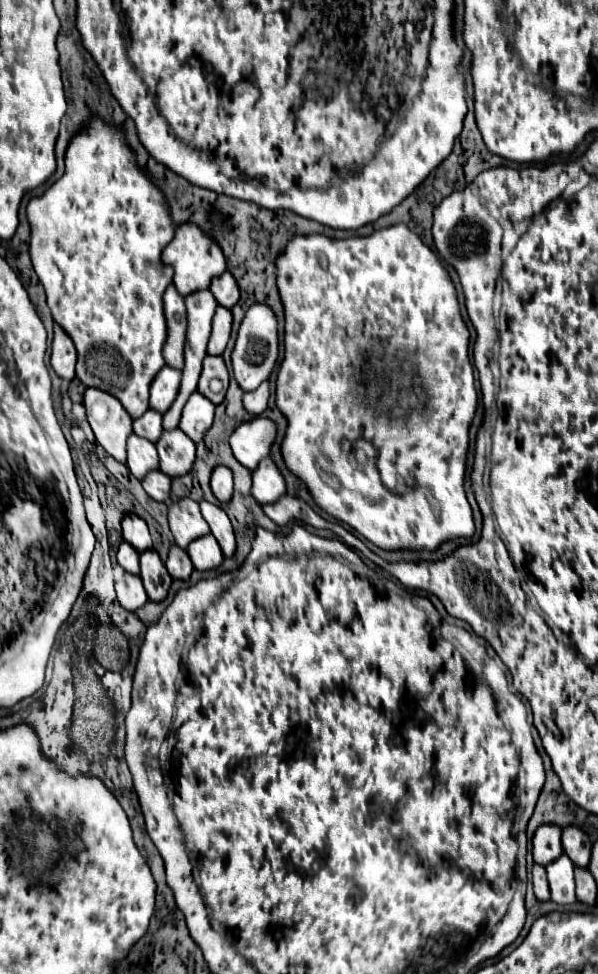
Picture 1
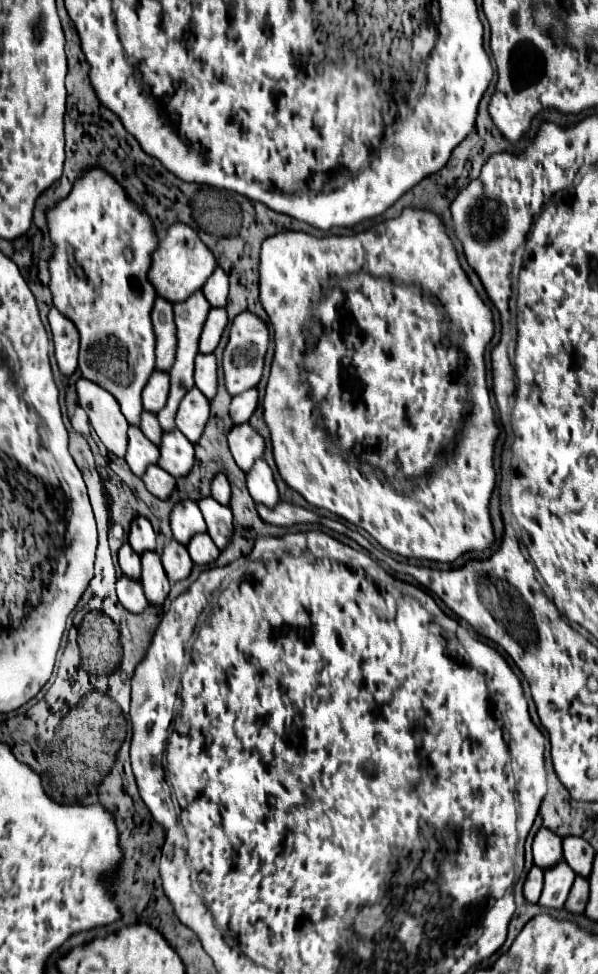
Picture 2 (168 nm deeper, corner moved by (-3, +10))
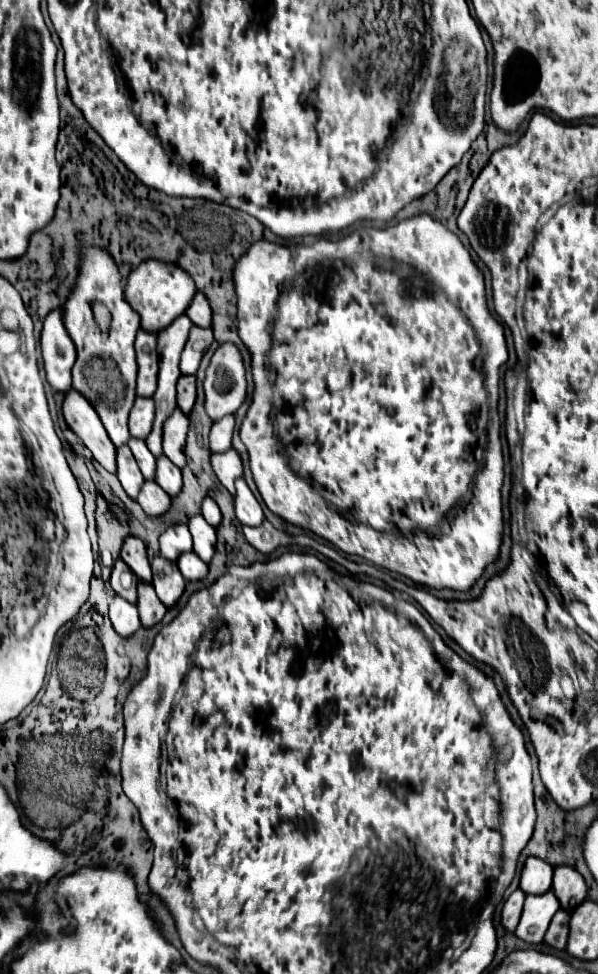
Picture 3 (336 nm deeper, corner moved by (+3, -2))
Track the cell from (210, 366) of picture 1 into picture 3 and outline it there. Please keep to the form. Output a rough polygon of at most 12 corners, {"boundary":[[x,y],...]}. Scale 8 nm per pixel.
{"boundary":[[196,377],[178,379],[178,407],[190,413],[196,401]]}

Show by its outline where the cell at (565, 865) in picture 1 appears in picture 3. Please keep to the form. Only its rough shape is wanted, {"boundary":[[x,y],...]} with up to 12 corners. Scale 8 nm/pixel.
{"boundary":[[554,891],[528,895],[514,933],[540,943],[558,909]]}

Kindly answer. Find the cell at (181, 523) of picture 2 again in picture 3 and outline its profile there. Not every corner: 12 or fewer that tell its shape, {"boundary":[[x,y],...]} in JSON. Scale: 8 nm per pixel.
{"boundary":[[172,525],[160,535],[160,555],[176,561],[192,551],[188,525]]}

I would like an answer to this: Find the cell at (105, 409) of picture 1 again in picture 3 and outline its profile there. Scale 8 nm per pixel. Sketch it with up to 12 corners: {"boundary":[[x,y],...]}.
{"boundary":[[66,393],[62,413],[106,471],[116,473],[112,445],[92,403]]}

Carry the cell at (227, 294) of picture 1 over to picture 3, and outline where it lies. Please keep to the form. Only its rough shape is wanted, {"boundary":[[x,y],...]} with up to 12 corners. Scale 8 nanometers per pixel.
{"boundary":[[196,293],[186,315],[198,327],[212,327],[212,307]]}

